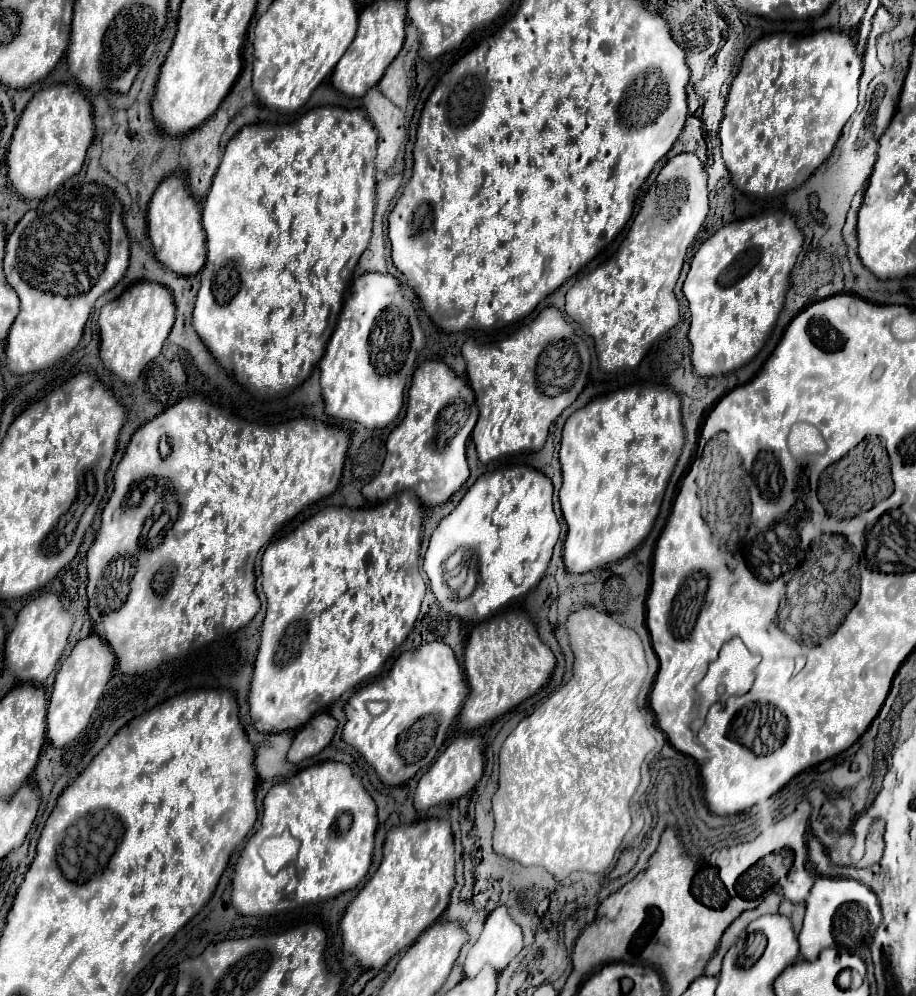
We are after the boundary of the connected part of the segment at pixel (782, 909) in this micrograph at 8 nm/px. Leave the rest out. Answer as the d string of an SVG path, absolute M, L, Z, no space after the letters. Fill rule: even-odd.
M783 899L783 901L781 901L781 905L779 905L779 913L791 919L791 923L793 923L793 931L795 931L795 933L799 933L799 931L801 931L801 923L803 923L805 905L799 905L799 903L791 903L791 901Z

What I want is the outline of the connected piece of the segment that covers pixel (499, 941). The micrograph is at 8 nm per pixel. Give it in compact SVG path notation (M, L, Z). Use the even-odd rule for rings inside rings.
M497 907L485 921L481 937L469 949L465 959L465 977L475 977L483 965L503 971L523 949L521 927L509 917L507 907Z

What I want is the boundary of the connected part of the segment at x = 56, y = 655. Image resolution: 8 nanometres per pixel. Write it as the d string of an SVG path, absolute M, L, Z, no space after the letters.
M47 591L37 599L29 601L19 611L17 623L5 641L5 667L21 681L45 681L63 655L71 625L71 615L65 611L61 599L53 591Z

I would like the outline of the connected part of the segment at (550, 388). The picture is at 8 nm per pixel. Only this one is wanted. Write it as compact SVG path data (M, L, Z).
M557 307L543 309L529 325L497 345L481 345L475 339L467 339L463 343L463 359L467 361L467 379L479 407L479 419L471 437L481 463L505 455L511 459L526 451L539 451L545 445L551 423L577 399L589 375L589 349Z

